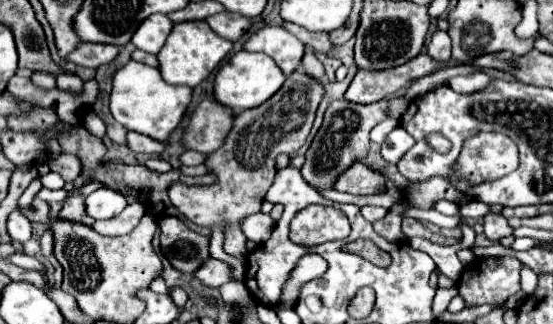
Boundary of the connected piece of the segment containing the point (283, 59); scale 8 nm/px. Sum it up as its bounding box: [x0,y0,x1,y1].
[244,27,306,75]

